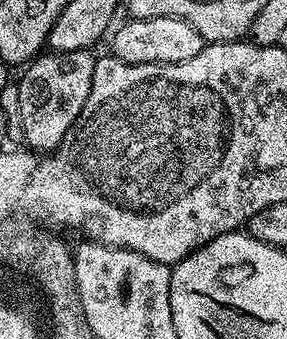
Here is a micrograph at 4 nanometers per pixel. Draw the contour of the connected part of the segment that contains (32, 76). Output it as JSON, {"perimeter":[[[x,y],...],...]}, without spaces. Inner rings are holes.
{"perimeter":[[[92,50],[41,53],[24,68],[21,80],[17,83],[17,115],[21,118],[21,131],[30,148],[38,153],[52,153],[61,146],[63,137],[73,128],[73,122],[79,117],[83,105],[87,101],[87,93],[91,93],[93,74],[97,59]]]}

